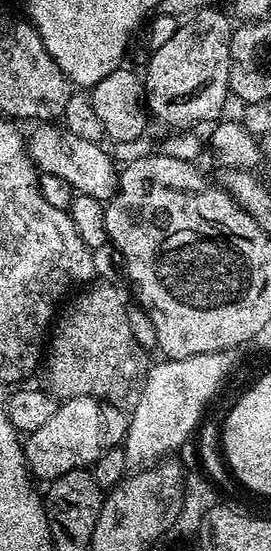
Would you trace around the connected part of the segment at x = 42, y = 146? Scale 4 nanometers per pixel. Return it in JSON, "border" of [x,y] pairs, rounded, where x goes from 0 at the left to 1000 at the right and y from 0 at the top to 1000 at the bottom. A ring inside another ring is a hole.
{"border":[[[133,225],[114,232],[118,245],[100,245],[96,267],[103,285],[148,316],[214,319],[244,327],[244,334],[284,354],[314,352],[380,370],[421,356],[443,325],[435,301],[417,294],[410,278],[395,270],[380,272],[369,258],[303,254],[303,247],[273,247],[273,240],[240,236],[221,225]]]}

